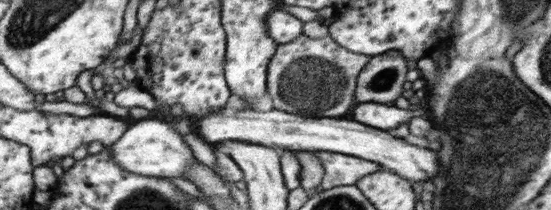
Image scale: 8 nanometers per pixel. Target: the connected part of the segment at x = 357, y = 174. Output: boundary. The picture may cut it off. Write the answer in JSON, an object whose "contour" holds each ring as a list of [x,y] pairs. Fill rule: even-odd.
{"contour":[[[314,151],[326,167],[326,174],[319,190],[328,190],[337,186],[350,186],[359,182],[362,176],[381,170],[381,166],[369,160],[362,160],[354,155]]]}

